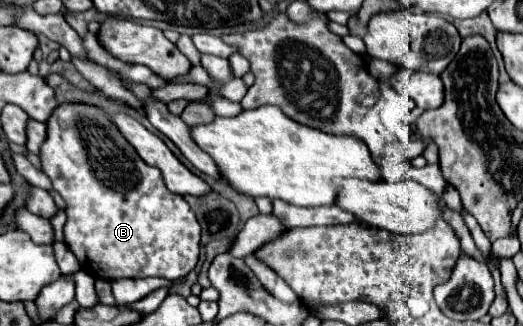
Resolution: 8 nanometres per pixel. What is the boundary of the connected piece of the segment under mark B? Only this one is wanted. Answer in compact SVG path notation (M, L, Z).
M66 103L66 105L56 107L56 111L52 113L52 119L46 125L48 125L48 139L42 143L42 169L52 179L54 189L68 203L68 209L66 209L68 221L66 221L66 227L64 227L64 237L66 237L66 247L80 259L80 265L88 273L96 275L98 279L106 279L106 281L114 281L114 279L122 279L122 277L132 277L132 279L162 277L162 279L168 279L168 281L176 281L176 279L188 275L196 267L198 255L200 255L200 225L196 221L196 215L192 215L192 209L188 207L184 197L172 195L172 191L168 191L168 187L164 187L164 181L160 179L160 171L156 171L156 167L148 167L136 155L132 145L120 135L120 131L116 131L116 127L108 119L108 115L102 109L92 107L92 105Z

